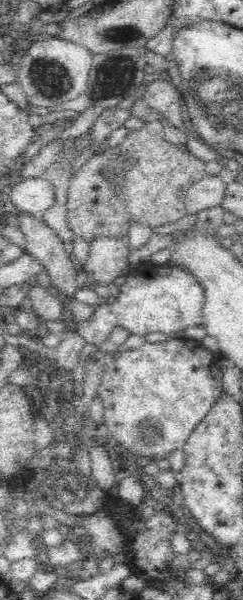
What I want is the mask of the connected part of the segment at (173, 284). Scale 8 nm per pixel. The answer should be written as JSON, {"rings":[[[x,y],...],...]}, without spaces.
{"rings":[[[141,262],[125,276],[125,282],[117,286],[117,300],[113,304],[99,304],[89,322],[77,322],[77,334],[87,340],[89,348],[99,346],[111,334],[113,326],[123,326],[129,334],[147,336],[149,332],[185,332],[193,326],[201,326],[203,290],[195,278],[173,264]]]}

